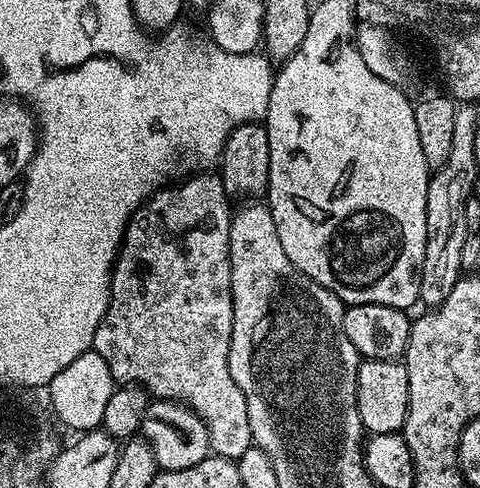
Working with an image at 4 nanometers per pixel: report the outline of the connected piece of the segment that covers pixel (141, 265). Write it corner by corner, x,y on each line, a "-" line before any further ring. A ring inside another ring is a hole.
199,172
178,184
168,185
151,195
136,210
131,221
127,223
127,232
123,236
123,244
119,247
119,255
115,258
115,268
111,272
111,303
93,336
91,344
109,364
109,372
113,372
116,383
141,386
152,399
181,402
188,406
195,414
203,417
203,423
207,425
207,431
211,436
212,451
218,457
238,460
253,443
251,441
251,429
249,428
247,401
241,392
241,388
237,388
237,380
233,380
233,372
229,372
229,348
233,336
233,292
231,291
229,232
231,231
233,206
230,206
232,203
223,187
222,177
218,173
211,173
215,172

